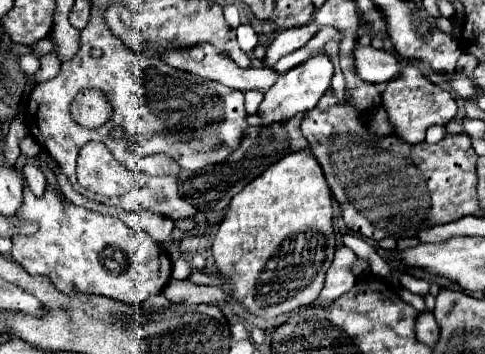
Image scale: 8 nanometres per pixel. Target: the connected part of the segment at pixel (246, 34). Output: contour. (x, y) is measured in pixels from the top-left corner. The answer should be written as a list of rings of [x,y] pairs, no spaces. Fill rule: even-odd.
[[[239,24],[237,26],[237,42],[239,42],[239,46],[241,46],[243,52],[251,54],[253,48],[259,44],[259,34],[253,30],[253,26]]]

